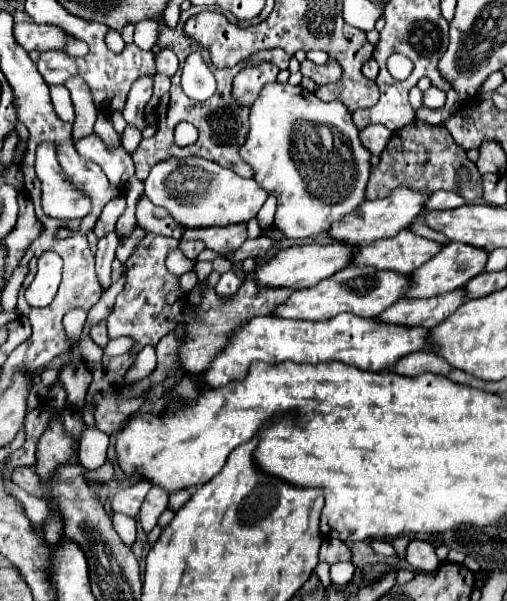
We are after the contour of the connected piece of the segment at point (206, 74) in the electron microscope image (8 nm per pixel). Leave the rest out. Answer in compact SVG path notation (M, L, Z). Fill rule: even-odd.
M200 52L188 54L182 68L182 90L192 100L208 100L216 90L216 78Z

